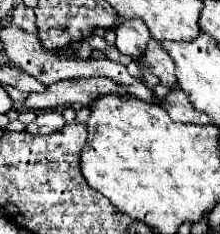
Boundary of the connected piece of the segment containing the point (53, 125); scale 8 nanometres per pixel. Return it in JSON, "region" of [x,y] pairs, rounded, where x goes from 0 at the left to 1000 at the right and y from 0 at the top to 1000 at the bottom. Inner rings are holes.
{"region":[[[186,474],[150,526],[123,534],[123,560],[141,577],[232,577],[250,560],[277,560],[295,543],[295,509],[259,474]]]}

